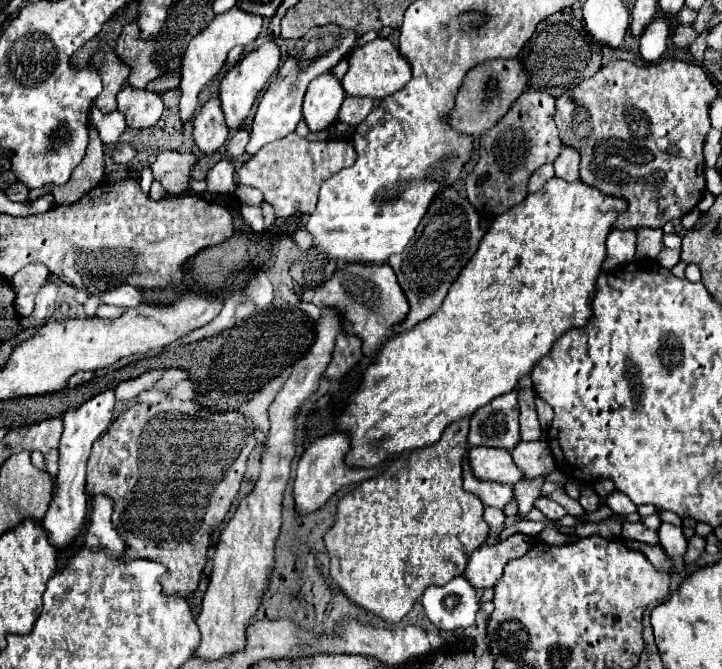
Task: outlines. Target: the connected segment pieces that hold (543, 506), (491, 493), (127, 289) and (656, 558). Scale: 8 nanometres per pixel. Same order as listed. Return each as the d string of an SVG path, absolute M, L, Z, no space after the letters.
M540 496L536 502L534 502L534 508L538 508L546 518L550 518L550 520L556 520L556 518L562 518L562 516L566 516L566 510L558 504L558 502L554 502L554 500L550 500L550 498L544 498L544 496Z
M466 456L462 460L462 468L464 468L464 490L476 494L484 506L494 506L494 508L504 508L508 504L508 500L512 500L514 492L510 484L486 484L486 480L478 480L472 472L470 472L470 464L466 464Z
M120 284L118 288L112 288L104 294L100 294L100 298L106 304L114 304L114 306L122 306L122 308L136 308L140 304L140 290L130 284Z
M620 538L622 540L622 544L626 546L626 548L630 548L630 550L638 550L638 552L642 552L658 570L664 570L664 572L670 572L670 568L672 568L672 562L666 558L666 554L662 552L662 548L660 546L650 546L650 544L644 544L644 542L636 542L636 540L624 540L624 538Z

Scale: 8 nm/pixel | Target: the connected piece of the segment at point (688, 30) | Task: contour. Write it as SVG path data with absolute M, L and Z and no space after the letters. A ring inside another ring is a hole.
M678 26L674 30L674 36L672 36L672 42L678 46L678 48L688 48L694 40L696 40L696 30L692 26Z

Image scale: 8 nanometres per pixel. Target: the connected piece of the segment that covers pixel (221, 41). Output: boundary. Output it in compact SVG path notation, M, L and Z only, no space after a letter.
M232 8L224 14L218 14L200 34L196 34L190 42L188 48L182 56L182 68L180 68L180 120L184 124L190 124L196 116L196 108L198 108L198 94L204 88L206 82L210 82L220 68L224 66L228 52L234 46L250 46L258 34L262 30L262 16L254 16L254 14L246 14L240 8Z

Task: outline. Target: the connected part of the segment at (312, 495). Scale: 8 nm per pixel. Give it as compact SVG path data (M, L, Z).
M334 432L330 436L318 438L306 448L306 452L302 454L302 458L298 462L298 474L294 480L294 504L296 504L296 512L300 516L320 510L326 504L326 500L342 486L346 486L350 482L362 482L362 480L378 474L384 468L384 466L370 468L370 470L348 468L344 464L344 456L348 454L348 450L350 450L350 438L344 432Z

